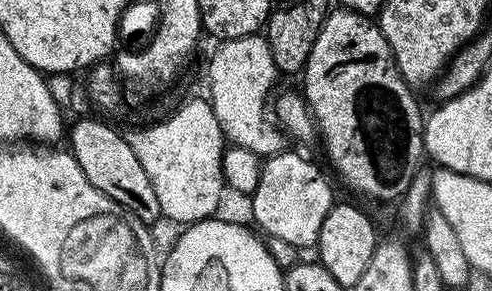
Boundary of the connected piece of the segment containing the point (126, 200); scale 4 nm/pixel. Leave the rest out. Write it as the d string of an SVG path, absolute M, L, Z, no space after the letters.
M81 119L73 128L68 128L68 150L79 161L79 169L87 173L87 181L99 189L99 193L107 193L111 201L123 205L139 221L153 225L156 219L162 218L159 201L155 198L155 189L151 189L151 181L147 181L147 173L143 173L143 165L139 165L139 157L135 157L135 149L131 149L128 138L120 135L109 123L101 119Z

